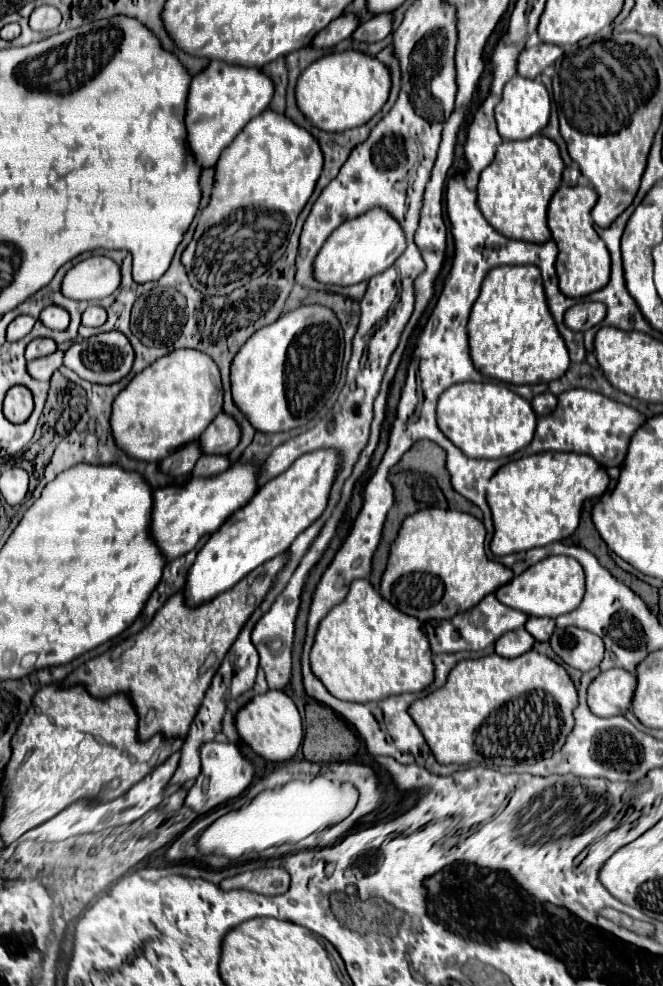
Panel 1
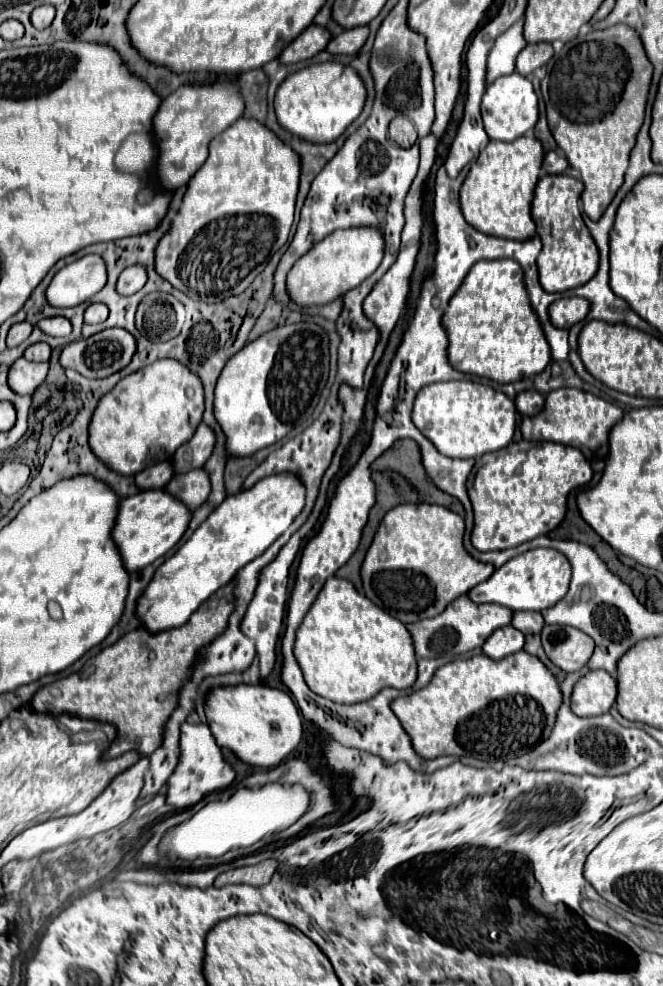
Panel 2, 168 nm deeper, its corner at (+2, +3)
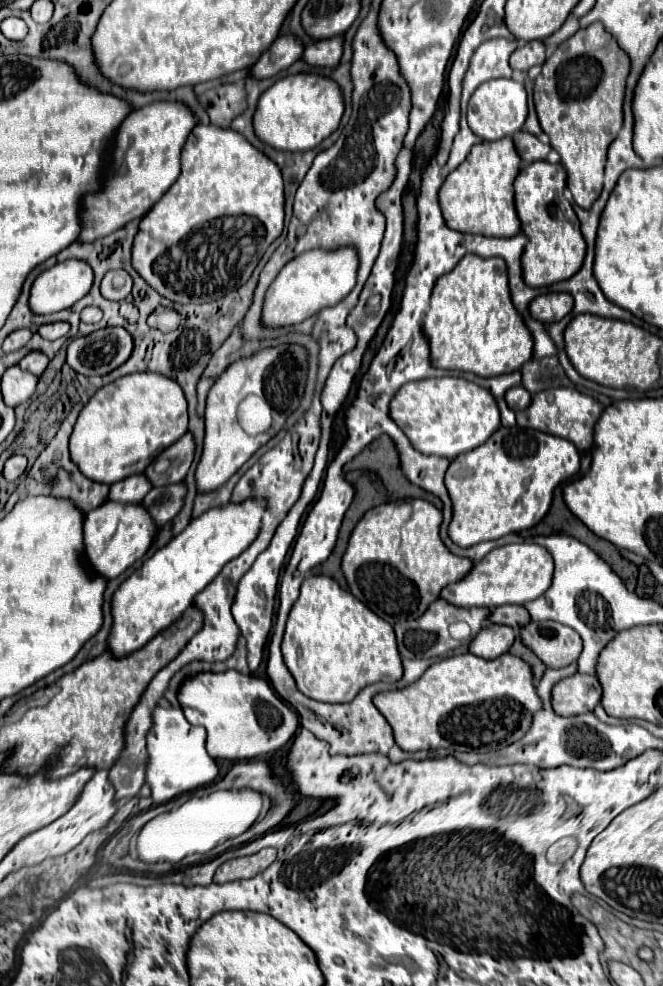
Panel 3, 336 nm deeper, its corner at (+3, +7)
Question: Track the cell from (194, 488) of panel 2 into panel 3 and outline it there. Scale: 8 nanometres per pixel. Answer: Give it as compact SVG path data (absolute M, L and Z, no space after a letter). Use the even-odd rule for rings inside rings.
M186 483L166 485L166 487L154 487L148 493L148 497L142 499L142 505L150 511L150 515L156 519L158 525L166 525L184 507L186 493L188 493Z

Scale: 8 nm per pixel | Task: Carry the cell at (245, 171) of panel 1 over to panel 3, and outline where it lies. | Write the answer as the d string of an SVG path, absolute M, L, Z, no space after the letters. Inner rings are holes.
M198 125L190 133L190 137L188 137L188 141L186 141L186 145L182 149L182 173L180 173L180 179L168 189L168 193L164 193L164 197L144 215L144 219L140 223L140 231L138 231L134 247L132 247L132 265L146 279L146 283L150 283L160 295L164 295L170 301L176 301L176 303L208 303L208 301L220 299L226 293L240 289L248 281L248 277L256 269L258 261L262 259L262 255L266 253L270 243L276 237L280 237L280 233L284 229L284 201L286 199L284 199L282 171L270 157L266 157L260 149L256 149L252 143L248 143L248 139L242 133L238 133L238 131L230 129L230 127L220 129L216 125Z

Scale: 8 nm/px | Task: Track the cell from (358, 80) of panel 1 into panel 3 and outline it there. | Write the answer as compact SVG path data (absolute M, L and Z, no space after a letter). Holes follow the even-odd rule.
M296 73L278 79L268 91L262 93L254 113L256 135L284 151L308 151L318 147L330 137L344 115L344 95L336 81L316 73Z

